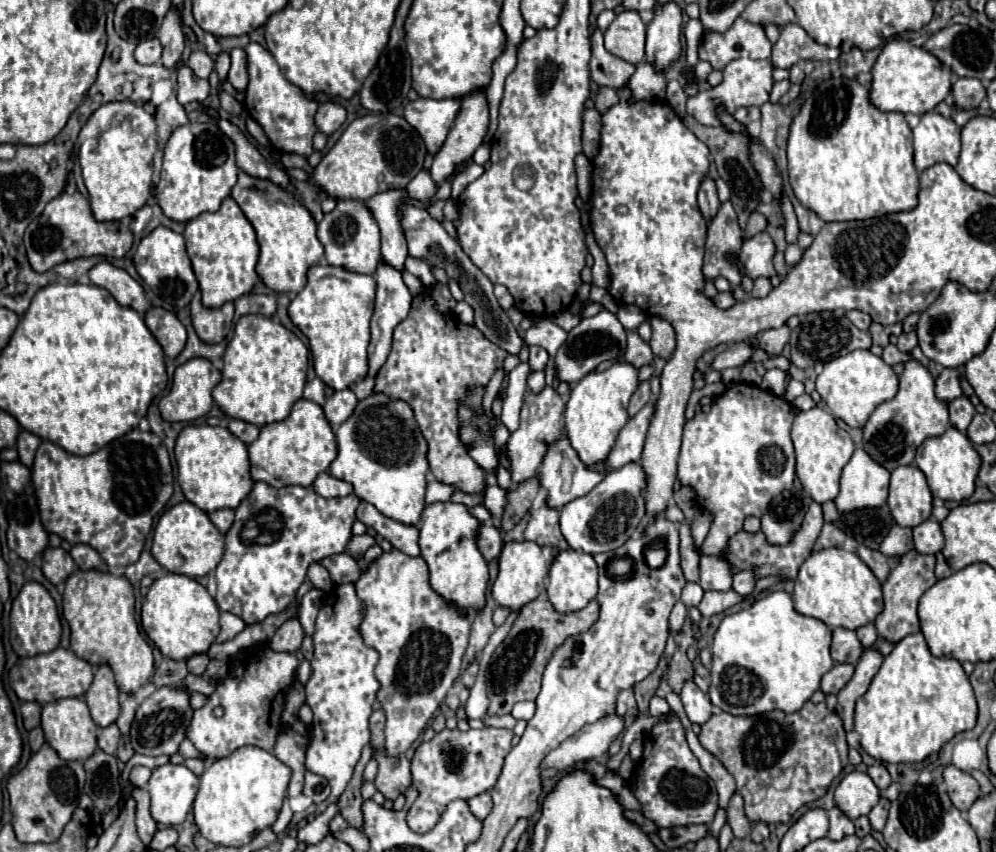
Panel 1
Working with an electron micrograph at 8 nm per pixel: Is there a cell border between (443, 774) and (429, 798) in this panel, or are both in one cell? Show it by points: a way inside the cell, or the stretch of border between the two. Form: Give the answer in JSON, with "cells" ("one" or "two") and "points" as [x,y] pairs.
{"cells":"one","points":[[426,793]]}

